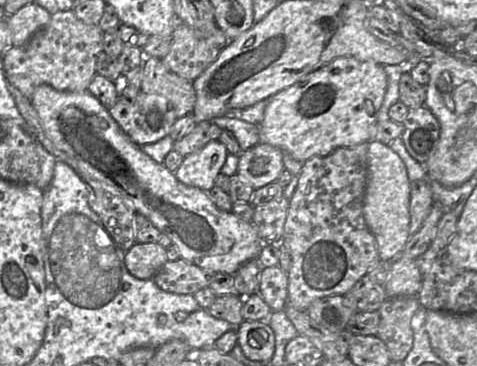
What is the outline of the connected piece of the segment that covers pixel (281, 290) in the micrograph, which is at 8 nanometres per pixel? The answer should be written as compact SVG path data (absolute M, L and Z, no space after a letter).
M280 266L264 267L260 273L258 294L272 312L284 311L287 305L288 276Z

